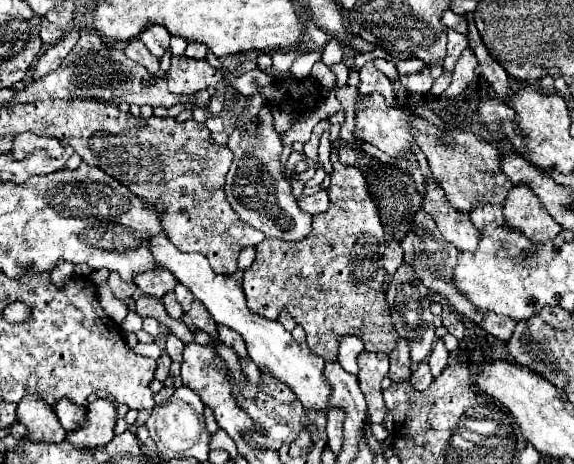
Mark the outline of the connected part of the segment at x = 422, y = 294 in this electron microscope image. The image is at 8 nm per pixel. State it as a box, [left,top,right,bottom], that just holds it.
[387,263,435,363]

